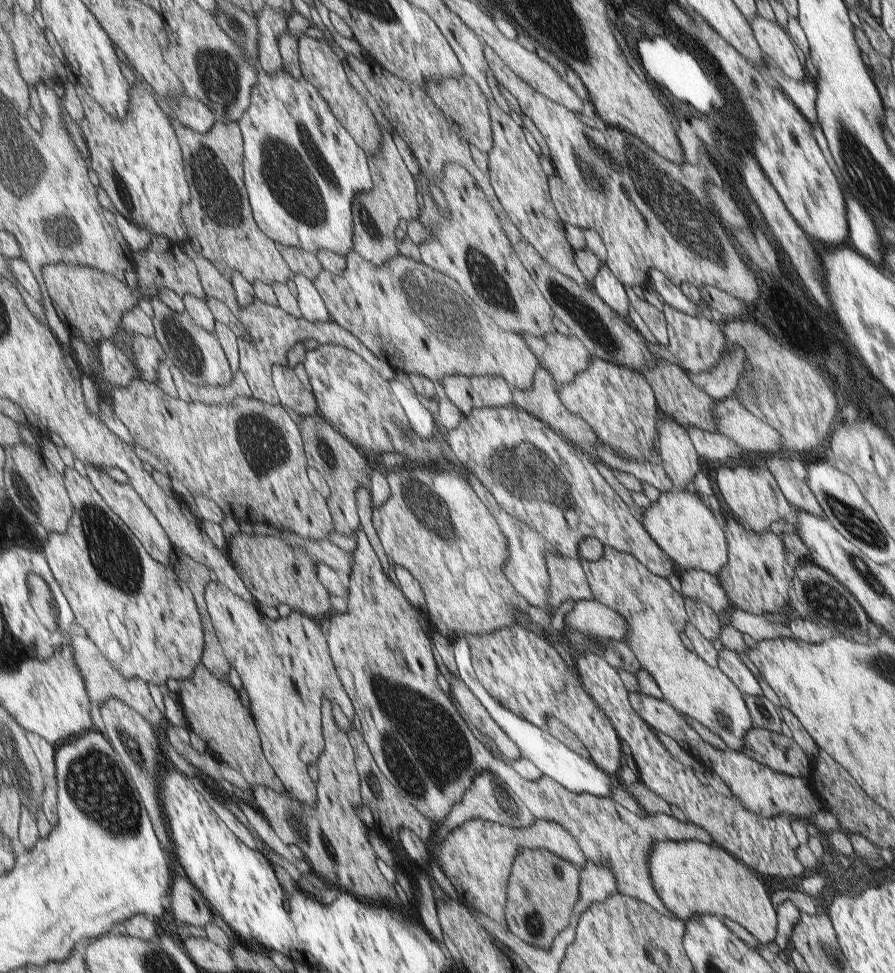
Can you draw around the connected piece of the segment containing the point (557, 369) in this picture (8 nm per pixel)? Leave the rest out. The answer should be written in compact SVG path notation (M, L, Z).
M520 332L518 336L522 336L532 354L540 360L540 368L546 368L548 374L552 374L558 388L572 382L578 372L587 368L592 358L579 338L572 334L568 337L552 332L534 336Z

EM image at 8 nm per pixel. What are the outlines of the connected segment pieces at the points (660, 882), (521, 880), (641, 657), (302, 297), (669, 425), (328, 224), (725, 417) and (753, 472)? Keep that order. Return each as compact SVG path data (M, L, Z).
M700 838L689 841L660 842L650 858L652 884L664 906L686 923L698 914L714 914L741 924L763 945L774 942L776 912L758 876L740 864L736 857L718 845L700 844Z
M540 848L520 851L510 871L506 905L508 931L532 947L548 950L556 936L568 926L574 905L578 902L579 870L554 852Z
M611 547L603 548L603 559L598 561L581 561L582 569L587 577L593 599L618 611L625 617L629 624L629 632L624 638L635 653L635 658L640 662L641 668L646 668L660 688L664 700L673 706L682 717L693 718L703 724L724 740L726 746L733 751L744 748L744 738L748 731L753 730L754 719L751 717L750 708L742 700L741 690L724 674L719 667L709 666L700 656L686 649L679 638L680 632L685 631L689 623L686 598L678 594L672 586L666 582L666 577L657 572L647 570L642 562L634 555L618 551Z
M297 274L295 278L299 288L299 301L304 318L310 322L330 322L333 320L330 309L318 290L313 277Z
M673 419L663 420L660 428L659 450L664 471L674 484L674 490L690 488L700 467L698 454L687 430Z
M266 69L259 72L258 84L252 91L252 106L248 110L248 114L244 114L241 124L245 142L247 143L246 153L246 182L248 192L251 195L251 201L253 209L256 211L256 220L260 222L260 228L264 230L270 238L273 238L281 246L293 246L294 248L301 248L314 254L319 254L321 250L332 250L340 256L349 256L350 253L356 250L356 214L354 206L356 206L356 194L360 192L370 192L374 183L372 182L370 164L367 162L366 152L360 148L359 144L356 144L356 137L352 136L351 131L348 130L347 126L344 126L343 122L334 111L328 100L324 98L324 95L309 78L296 78L294 74L290 74L288 69L280 70L278 74L270 74L266 72Z
M736 398L718 402L717 432L736 442L740 449L772 456L783 450L781 435L765 421L750 413Z
M747 465L720 468L717 476L718 490L734 518L755 534L769 532L774 522L781 522L791 512L791 504L786 502L775 476L767 468L750 468Z

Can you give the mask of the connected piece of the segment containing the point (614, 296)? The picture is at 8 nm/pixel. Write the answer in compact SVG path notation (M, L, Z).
M605 264L600 266L591 285L594 286L595 294L612 310L616 310L617 314L622 314L624 317L629 317L631 303L626 290Z

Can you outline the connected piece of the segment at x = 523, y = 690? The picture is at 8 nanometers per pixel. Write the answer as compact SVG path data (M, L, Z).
M515 624L499 628L492 634L482 634L480 638L474 638L474 640L470 636L468 642L470 642L472 668L480 684L488 694L492 695L492 698L500 702L504 708L512 710L512 714L518 714L520 718L527 719L528 722L544 729L548 726L548 718L557 718L568 727L568 730L576 734L584 746L587 746L590 759L595 762L596 766L612 775L618 771L620 740L618 740L617 732L614 732L611 720L590 700L590 696L584 692L574 672L566 666L563 656L546 638L538 638L531 630Z

